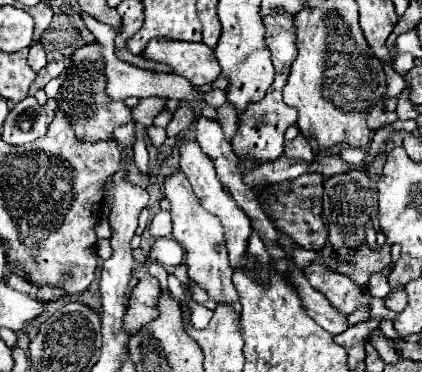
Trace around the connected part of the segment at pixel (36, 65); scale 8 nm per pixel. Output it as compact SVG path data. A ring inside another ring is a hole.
M32 46L32 48L30 48L28 66L30 66L34 72L38 72L40 68L46 66L46 54L44 54L44 48L42 48L42 46Z

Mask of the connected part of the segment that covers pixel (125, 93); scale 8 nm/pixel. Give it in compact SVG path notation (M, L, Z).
M82 11L82 20L86 24L86 28L96 36L96 40L100 42L102 46L102 54L104 54L104 74L108 78L108 96L112 100L126 100L130 96L136 96L136 98L148 98L148 96L160 96L160 98L174 98L174 100L184 100L192 106L196 106L196 102L200 102L202 94L182 76L176 76L176 74L160 74L160 72L150 72L150 70L142 70L138 66L132 66L132 64L126 64L122 60L118 60L114 56L114 38L116 38L116 30L112 30L112 26L106 26L106 24L100 24L98 20L94 20L90 14Z

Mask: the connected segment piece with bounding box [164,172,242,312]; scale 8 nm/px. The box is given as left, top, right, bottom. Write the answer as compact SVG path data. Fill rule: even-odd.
M174 172L166 180L164 188L166 188L164 194L166 194L166 198L168 198L170 206L172 206L170 208L172 224L174 224L172 236L186 250L188 276L208 294L210 300L214 300L216 304L228 302L228 306L232 306L236 312L240 312L242 306L238 302L238 292L236 292L236 288L232 284L232 268L228 264L228 250L226 250L224 232L222 232L220 220L202 208L200 200L192 192L192 186L188 184L184 172Z

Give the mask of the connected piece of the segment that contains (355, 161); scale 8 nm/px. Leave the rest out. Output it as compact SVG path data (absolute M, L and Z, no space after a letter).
M350 148L350 150L340 150L340 156L352 164L352 166L362 166L364 164L364 158L366 158L366 150L360 150L360 148Z

